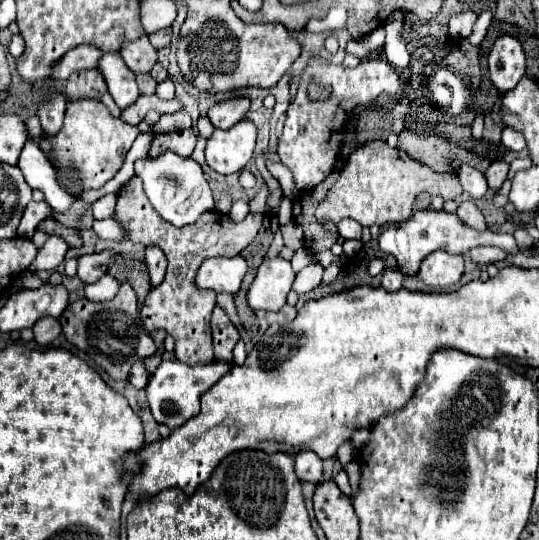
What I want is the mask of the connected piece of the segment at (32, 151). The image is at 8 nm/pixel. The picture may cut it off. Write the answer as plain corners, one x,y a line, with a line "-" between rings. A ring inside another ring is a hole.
28,141
26,147
22,149
20,163
18,163
18,167
24,173
26,183
32,189
40,189
46,195
46,201
48,201
48,205
52,209
66,211
66,207
70,207
72,203
80,201
80,199
78,197
70,197
68,193
62,191
62,187
56,181
54,171
52,169
46,169
46,163
50,163
50,161
40,151
40,147
34,141

